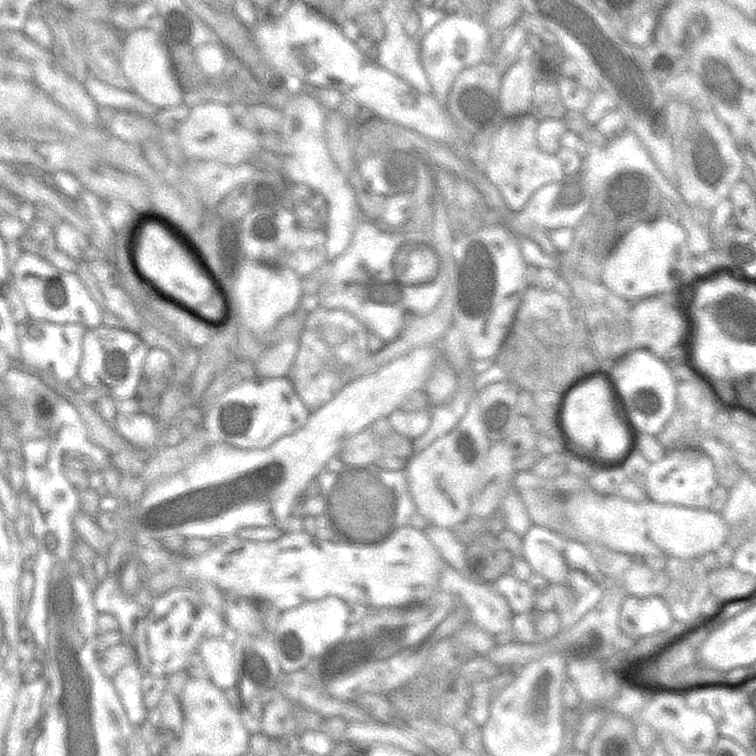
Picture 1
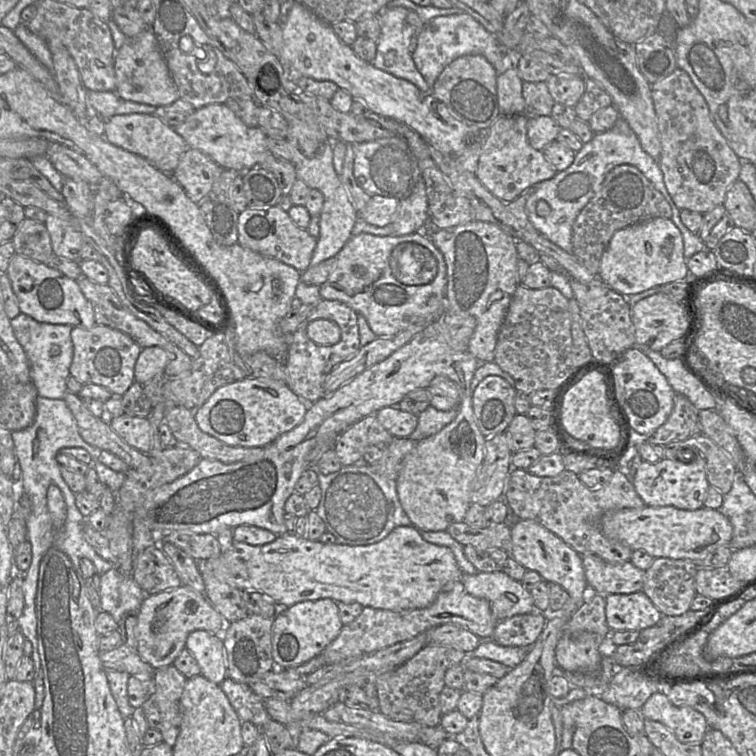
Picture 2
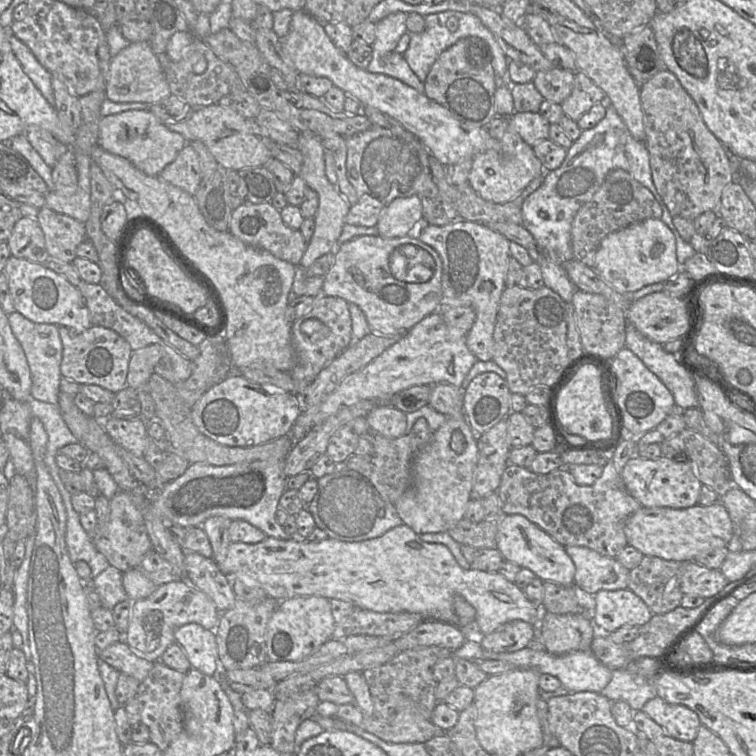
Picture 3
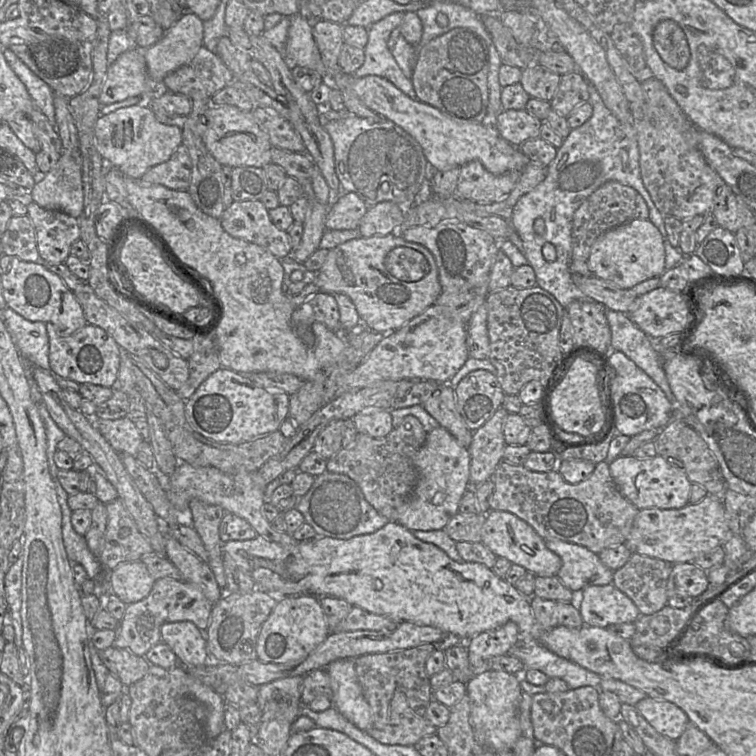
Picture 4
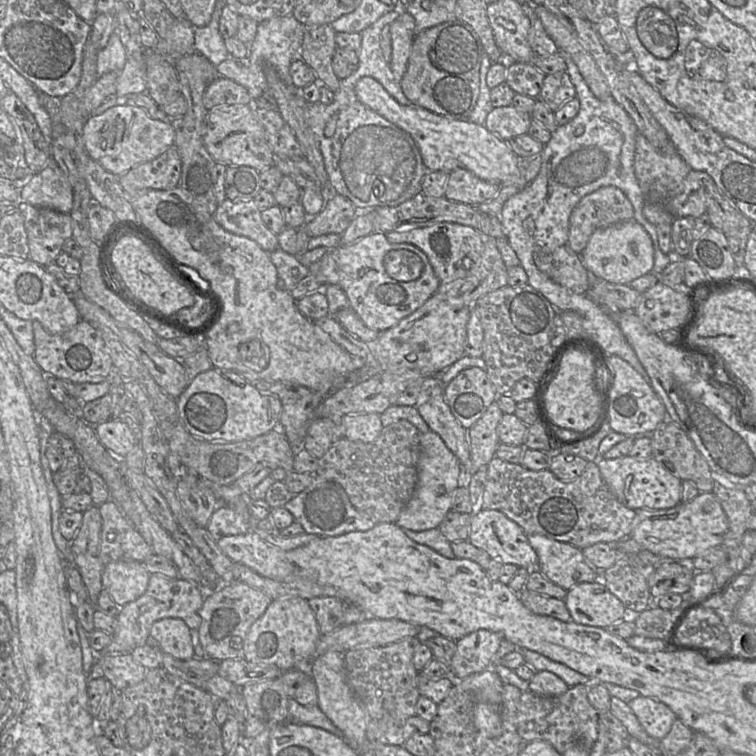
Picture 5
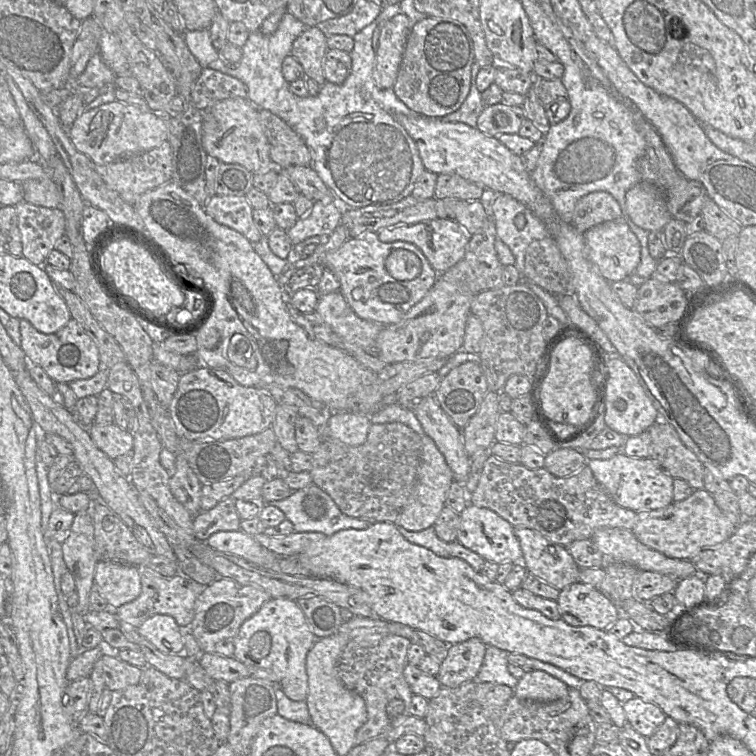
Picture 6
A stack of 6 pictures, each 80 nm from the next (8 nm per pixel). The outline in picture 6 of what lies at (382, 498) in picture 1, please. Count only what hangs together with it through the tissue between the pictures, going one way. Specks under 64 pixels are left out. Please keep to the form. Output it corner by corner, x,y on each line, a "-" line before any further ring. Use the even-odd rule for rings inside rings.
313,483
301,490
293,491
284,500
266,503
279,508
285,514
286,520
293,524
294,532
297,533
318,532
325,536
331,536
341,530
364,530
371,524
366,520
353,518
342,513
331,496

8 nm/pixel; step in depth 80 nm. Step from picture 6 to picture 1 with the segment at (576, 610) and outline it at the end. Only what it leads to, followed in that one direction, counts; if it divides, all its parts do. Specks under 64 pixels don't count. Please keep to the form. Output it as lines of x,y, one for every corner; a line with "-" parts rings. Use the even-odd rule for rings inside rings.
628,596
621,606
619,625
624,634
643,637
665,631
675,621
661,596

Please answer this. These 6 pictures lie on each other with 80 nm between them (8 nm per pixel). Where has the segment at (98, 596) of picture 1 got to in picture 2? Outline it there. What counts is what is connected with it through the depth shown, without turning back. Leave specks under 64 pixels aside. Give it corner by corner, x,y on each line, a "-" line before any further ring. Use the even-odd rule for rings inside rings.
116,567
97,578
100,596
99,609
109,613
118,623
129,612
137,612
146,599
146,592
134,581
131,575
125,575

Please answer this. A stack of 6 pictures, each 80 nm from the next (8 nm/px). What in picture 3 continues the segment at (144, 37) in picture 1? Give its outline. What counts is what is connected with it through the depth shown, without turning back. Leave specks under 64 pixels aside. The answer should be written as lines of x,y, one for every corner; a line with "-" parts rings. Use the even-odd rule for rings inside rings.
150,41
131,42
112,58
104,86
105,98
116,103
155,104
171,94
162,66

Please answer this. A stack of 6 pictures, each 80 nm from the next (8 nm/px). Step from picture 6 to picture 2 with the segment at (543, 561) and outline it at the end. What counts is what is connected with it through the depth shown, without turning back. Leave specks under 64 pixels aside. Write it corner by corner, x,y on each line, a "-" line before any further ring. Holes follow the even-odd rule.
581,555
589,588
597,594
642,592
645,571
630,562
609,563
592,555

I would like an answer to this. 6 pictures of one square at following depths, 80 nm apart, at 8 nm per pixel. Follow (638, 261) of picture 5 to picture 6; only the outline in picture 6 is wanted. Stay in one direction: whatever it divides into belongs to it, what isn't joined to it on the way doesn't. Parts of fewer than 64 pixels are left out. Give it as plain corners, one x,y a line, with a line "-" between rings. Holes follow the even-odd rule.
618,219
596,225
584,233
586,252
596,270
608,282
627,280
641,259
641,247
627,219

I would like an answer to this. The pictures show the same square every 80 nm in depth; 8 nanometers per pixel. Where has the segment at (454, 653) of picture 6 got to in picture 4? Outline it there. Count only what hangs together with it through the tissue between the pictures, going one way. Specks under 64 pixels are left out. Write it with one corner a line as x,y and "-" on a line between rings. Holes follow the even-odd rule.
507,622
494,630
481,632
465,641
468,660
474,674
489,670
489,660
510,653
519,641
519,628

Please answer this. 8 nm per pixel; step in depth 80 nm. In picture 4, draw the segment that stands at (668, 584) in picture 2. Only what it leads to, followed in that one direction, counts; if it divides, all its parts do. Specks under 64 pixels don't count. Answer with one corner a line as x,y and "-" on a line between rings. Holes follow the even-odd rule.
633,554
627,563
613,571
612,584
628,596
641,615
651,615
668,601
668,579
673,564

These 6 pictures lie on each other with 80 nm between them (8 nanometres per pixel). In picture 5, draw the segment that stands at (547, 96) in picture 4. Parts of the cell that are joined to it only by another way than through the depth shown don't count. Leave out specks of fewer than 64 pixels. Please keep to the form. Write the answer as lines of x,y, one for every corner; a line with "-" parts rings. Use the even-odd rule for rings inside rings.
512,63
506,69
505,83
516,94
538,98
546,75
533,64

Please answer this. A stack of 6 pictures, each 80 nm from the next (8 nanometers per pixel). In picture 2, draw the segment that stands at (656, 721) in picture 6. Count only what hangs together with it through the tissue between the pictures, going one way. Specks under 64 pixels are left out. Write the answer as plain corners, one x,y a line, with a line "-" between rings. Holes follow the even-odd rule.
663,692
653,694
640,711
645,719
663,724
682,743
700,745
709,729
700,712
674,706

